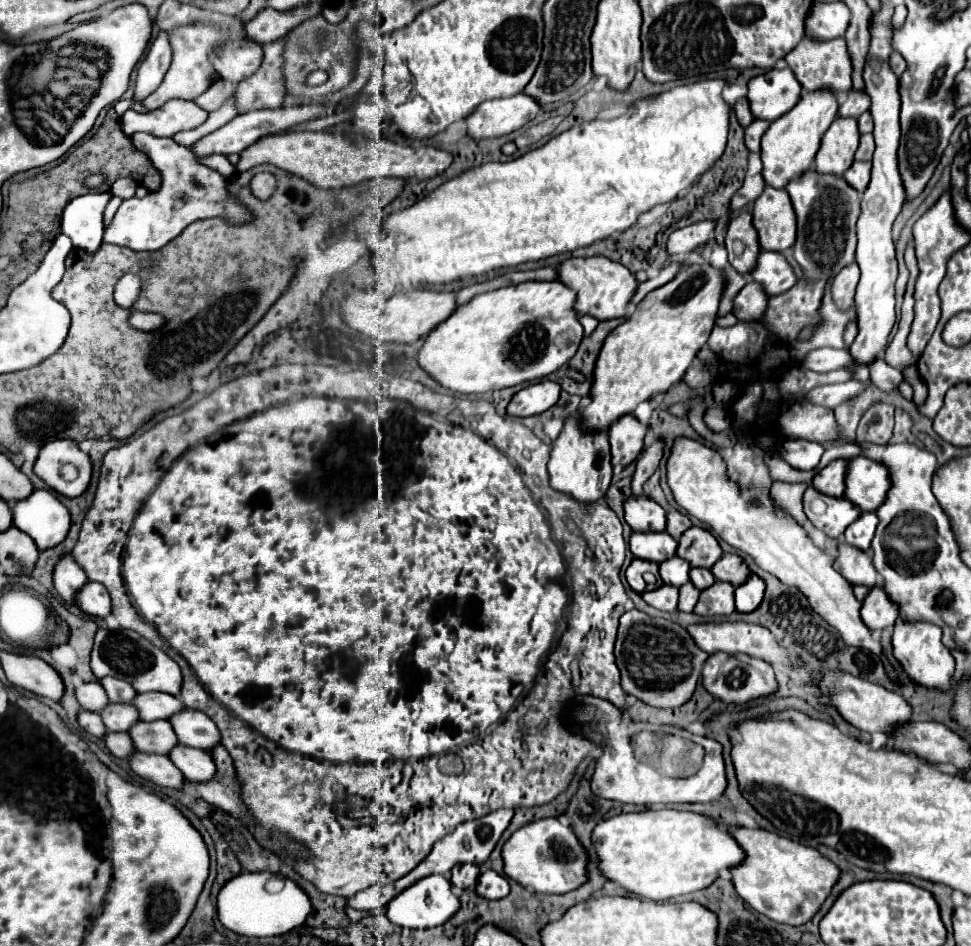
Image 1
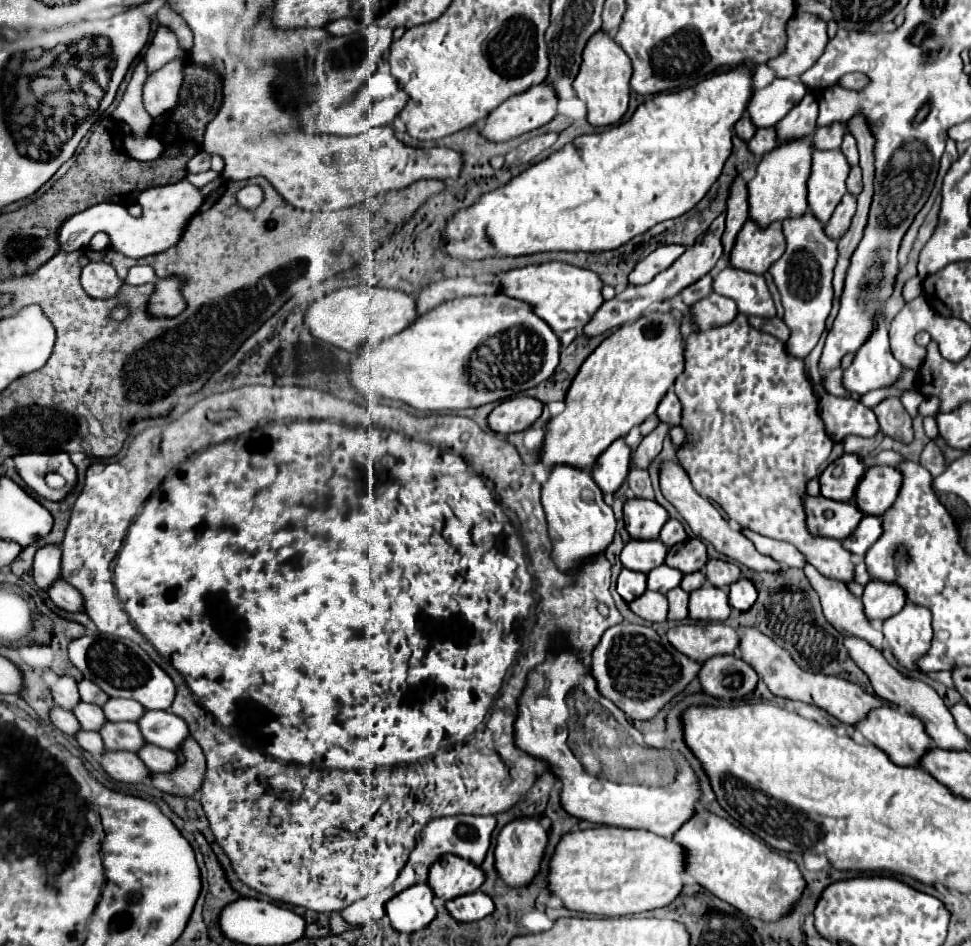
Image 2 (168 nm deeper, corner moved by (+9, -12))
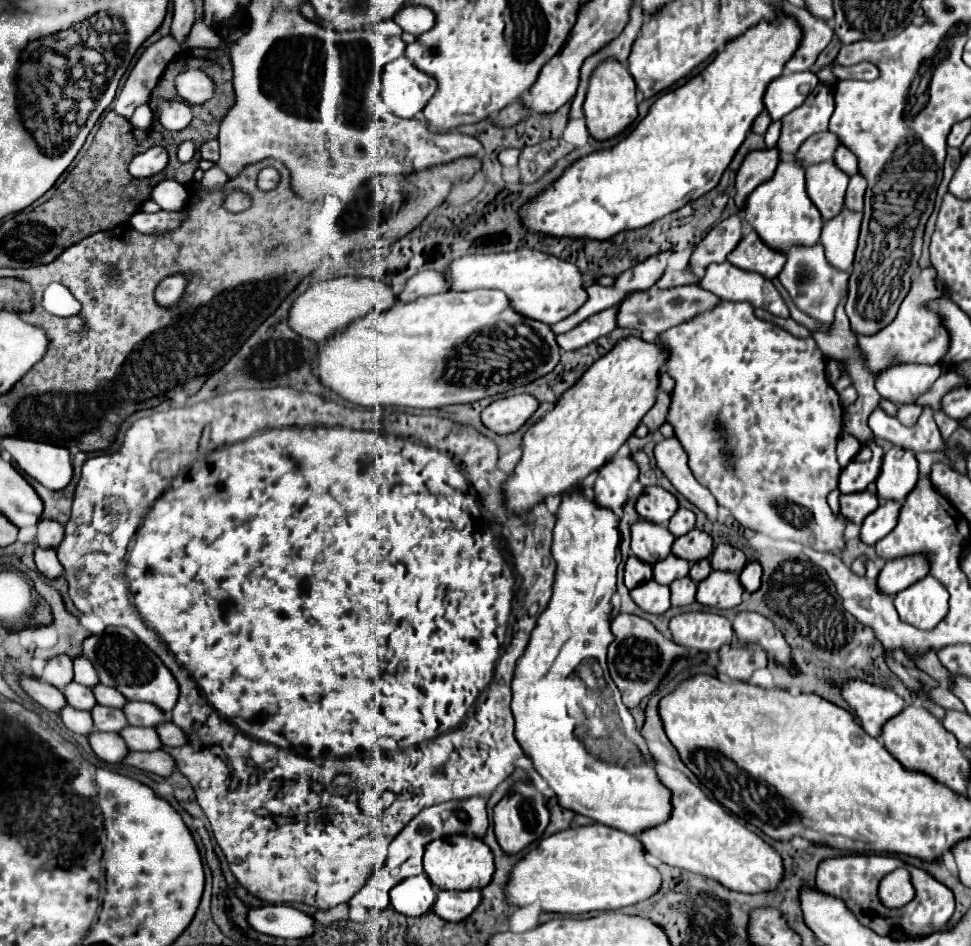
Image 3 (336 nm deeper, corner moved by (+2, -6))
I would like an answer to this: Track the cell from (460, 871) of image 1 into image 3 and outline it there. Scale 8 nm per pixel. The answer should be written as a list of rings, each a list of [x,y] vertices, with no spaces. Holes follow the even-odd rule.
[[[446,836],[434,840],[424,852],[424,872],[438,890],[482,890],[494,874],[494,858],[490,848],[472,836]]]

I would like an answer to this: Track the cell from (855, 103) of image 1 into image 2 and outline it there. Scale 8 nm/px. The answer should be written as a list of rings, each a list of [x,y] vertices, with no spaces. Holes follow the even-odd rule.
[[[829,124],[819,126],[811,136],[811,146],[815,150],[837,150],[841,146],[841,138],[845,134],[845,124]]]

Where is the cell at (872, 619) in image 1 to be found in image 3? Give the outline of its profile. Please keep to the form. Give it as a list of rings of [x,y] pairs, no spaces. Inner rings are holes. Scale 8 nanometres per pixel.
[[[906,556],[898,560],[888,560],[878,576],[878,592],[896,596],[902,588],[916,584],[928,574],[928,560],[924,556]]]

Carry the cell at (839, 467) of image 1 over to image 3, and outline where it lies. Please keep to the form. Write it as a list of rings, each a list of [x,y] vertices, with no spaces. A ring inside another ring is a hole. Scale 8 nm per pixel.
[[[868,444],[872,458],[870,460],[852,460],[846,468],[842,468],[838,478],[838,488],[842,494],[864,492],[878,476],[882,466],[882,448],[876,444]]]

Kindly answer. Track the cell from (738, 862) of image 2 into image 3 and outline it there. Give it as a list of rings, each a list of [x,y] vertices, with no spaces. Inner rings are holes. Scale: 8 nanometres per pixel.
[[[656,762],[656,772],[672,790],[672,818],[638,836],[648,854],[656,856],[664,864],[718,880],[722,886],[736,892],[762,894],[778,888],[784,876],[784,864],[782,856],[768,842],[748,826],[743,826],[742,819],[708,796],[680,770],[672,770]]]

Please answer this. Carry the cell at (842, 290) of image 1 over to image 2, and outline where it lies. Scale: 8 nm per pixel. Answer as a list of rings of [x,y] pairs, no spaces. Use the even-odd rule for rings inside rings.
[[[815,150],[811,176],[807,182],[809,188],[809,210],[819,222],[827,222],[831,218],[835,206],[847,194],[845,180],[849,174],[847,160],[841,150]]]

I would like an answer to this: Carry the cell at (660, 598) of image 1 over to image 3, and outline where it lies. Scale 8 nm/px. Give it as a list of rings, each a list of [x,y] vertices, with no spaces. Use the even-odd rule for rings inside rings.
[[[654,580],[634,588],[630,592],[630,596],[648,614],[664,614],[670,608],[670,590],[668,590],[668,586],[656,584]]]

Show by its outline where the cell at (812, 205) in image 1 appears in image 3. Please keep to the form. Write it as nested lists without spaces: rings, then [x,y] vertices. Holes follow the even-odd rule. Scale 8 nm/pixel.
[[[814,244],[810,248],[802,248],[802,246],[790,248],[788,250],[788,260],[786,260],[778,278],[780,278],[782,286],[788,290],[794,304],[802,312],[806,312],[808,316],[814,316],[814,320],[818,320],[820,324],[832,324],[834,310],[836,310],[838,302],[844,298],[846,288],[848,288],[848,274],[838,272],[838,268],[834,268],[826,260],[824,248],[820,244]],[[814,302],[818,304],[816,308],[814,308]]]

